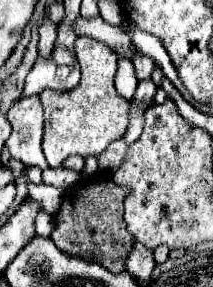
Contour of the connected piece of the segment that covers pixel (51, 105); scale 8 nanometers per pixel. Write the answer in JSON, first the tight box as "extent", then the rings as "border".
{"extent":[38,37,130,167],"border":[[[78,37],[74,49],[82,69],[78,87],[68,93],[42,91],[38,95],[44,107],[42,149],[50,167],[60,167],[70,155],[90,157],[104,153],[110,143],[126,135],[130,125],[130,101],[122,99],[114,87],[118,55],[104,43],[90,37]]]}

